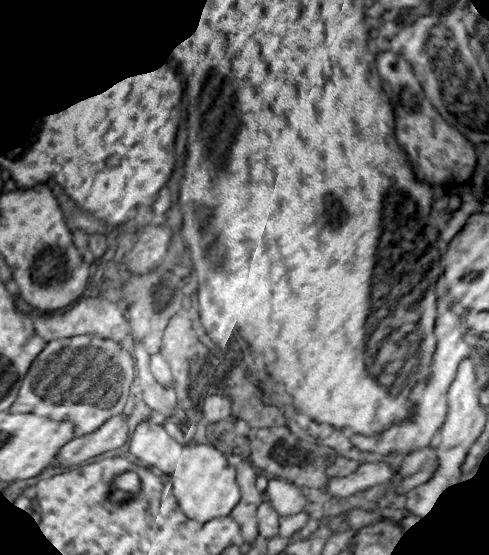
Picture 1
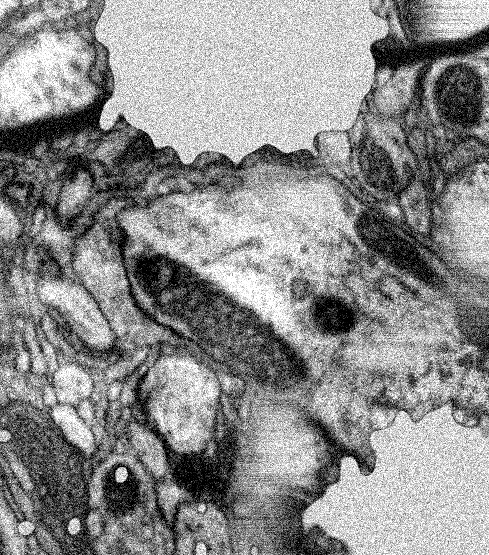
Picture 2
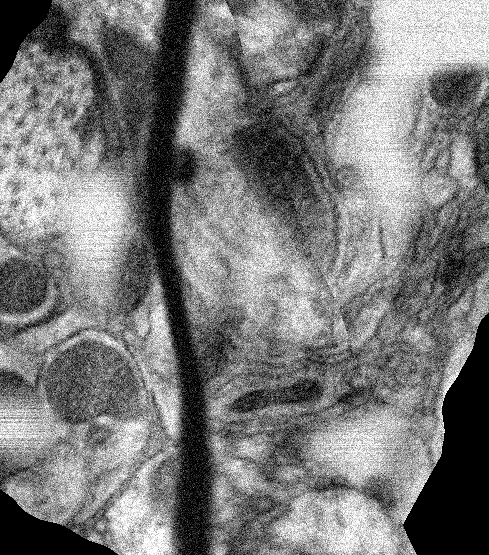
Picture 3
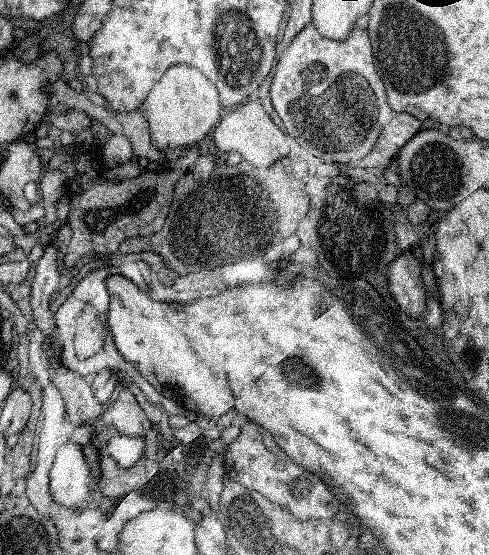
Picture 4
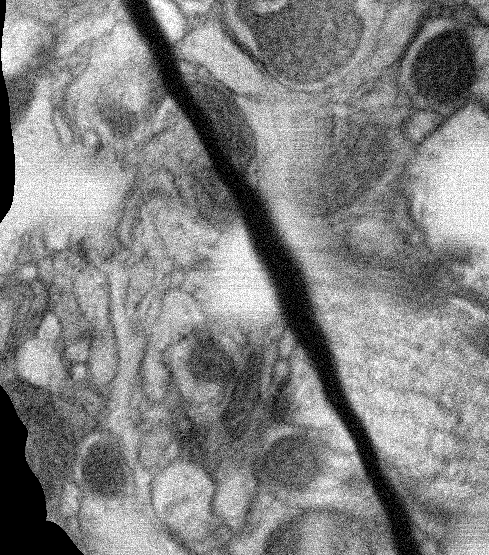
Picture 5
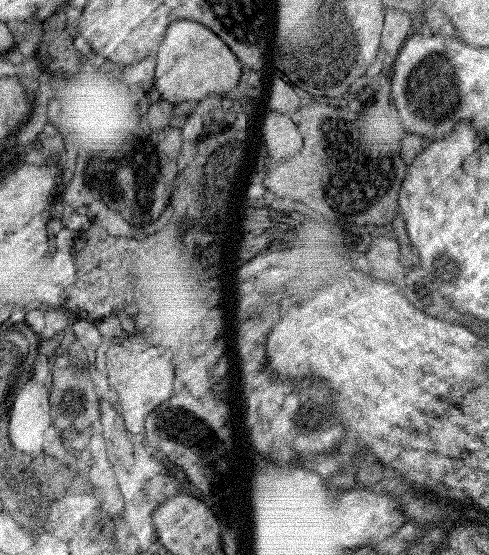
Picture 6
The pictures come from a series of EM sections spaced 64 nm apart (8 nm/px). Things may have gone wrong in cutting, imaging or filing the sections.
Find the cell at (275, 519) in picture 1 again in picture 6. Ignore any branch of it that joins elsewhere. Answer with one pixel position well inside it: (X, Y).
(159, 116)

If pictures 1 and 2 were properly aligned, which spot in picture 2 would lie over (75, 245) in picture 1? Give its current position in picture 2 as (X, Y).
(457, 132)

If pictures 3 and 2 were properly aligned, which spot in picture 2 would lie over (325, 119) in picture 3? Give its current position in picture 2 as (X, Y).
(218, 389)

